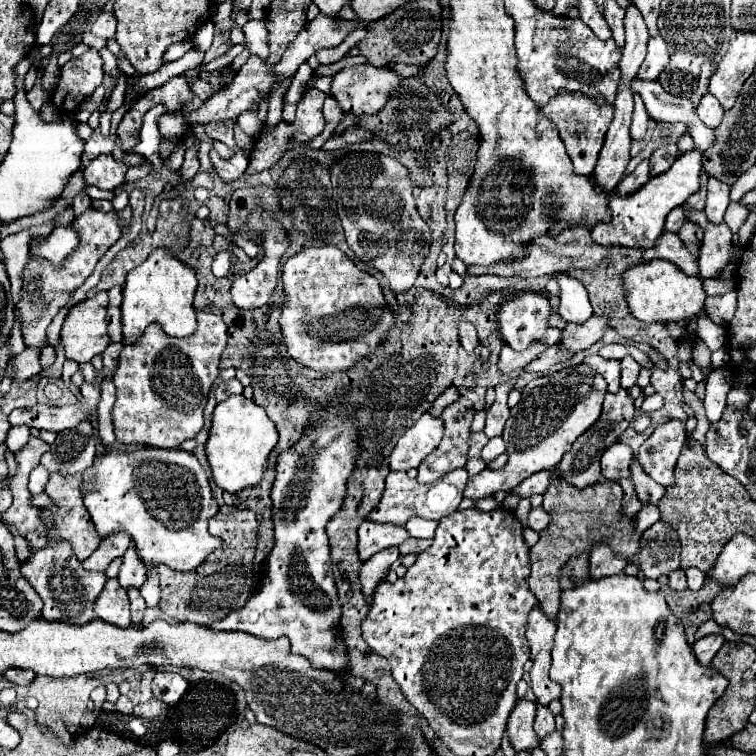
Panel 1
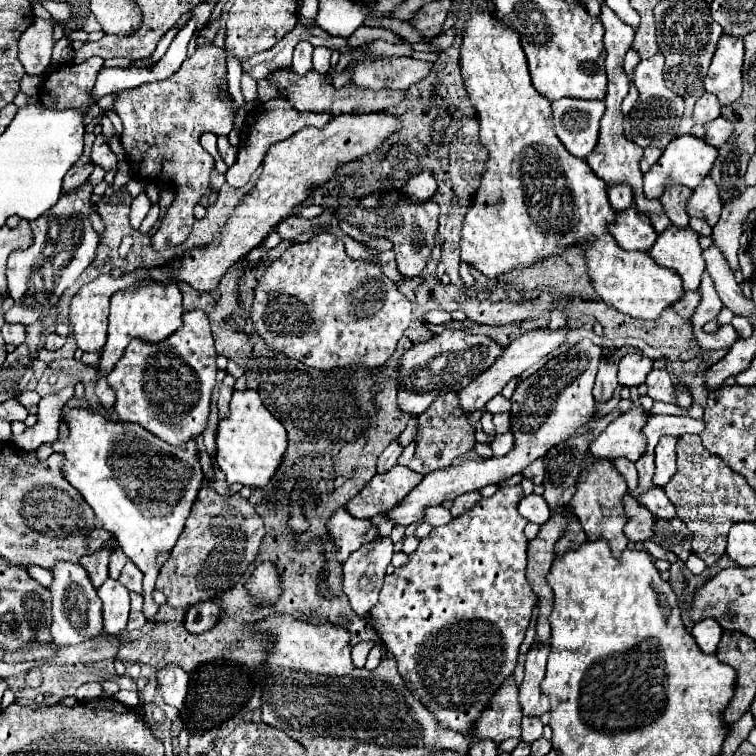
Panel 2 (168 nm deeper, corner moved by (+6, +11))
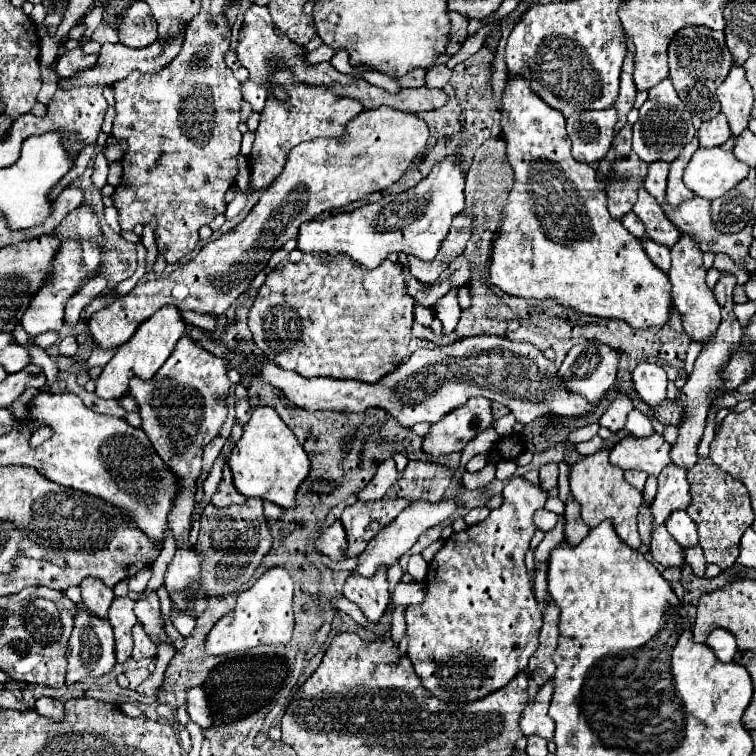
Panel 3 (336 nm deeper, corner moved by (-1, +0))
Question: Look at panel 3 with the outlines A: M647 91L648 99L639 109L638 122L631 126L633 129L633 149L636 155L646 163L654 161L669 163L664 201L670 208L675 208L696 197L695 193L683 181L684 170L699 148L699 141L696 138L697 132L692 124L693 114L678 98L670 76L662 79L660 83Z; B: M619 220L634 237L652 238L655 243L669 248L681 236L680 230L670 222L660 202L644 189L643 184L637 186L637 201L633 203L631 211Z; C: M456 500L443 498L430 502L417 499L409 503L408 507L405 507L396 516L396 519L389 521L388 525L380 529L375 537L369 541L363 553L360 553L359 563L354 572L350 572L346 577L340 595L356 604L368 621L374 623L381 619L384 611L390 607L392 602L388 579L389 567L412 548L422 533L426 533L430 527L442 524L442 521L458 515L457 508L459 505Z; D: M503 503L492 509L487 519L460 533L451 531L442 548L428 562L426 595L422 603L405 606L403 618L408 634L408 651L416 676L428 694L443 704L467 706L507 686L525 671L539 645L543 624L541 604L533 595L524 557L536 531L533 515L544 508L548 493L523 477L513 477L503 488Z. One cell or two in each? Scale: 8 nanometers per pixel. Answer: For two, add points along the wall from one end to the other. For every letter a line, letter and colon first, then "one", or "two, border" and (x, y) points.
A: two, border (695, 138), (680, 151), (669, 163)
B: two, border (631, 209), (642, 223), (646, 236)
C: two, border (389, 566), (382, 563), (370, 575), (354, 572)
D: one

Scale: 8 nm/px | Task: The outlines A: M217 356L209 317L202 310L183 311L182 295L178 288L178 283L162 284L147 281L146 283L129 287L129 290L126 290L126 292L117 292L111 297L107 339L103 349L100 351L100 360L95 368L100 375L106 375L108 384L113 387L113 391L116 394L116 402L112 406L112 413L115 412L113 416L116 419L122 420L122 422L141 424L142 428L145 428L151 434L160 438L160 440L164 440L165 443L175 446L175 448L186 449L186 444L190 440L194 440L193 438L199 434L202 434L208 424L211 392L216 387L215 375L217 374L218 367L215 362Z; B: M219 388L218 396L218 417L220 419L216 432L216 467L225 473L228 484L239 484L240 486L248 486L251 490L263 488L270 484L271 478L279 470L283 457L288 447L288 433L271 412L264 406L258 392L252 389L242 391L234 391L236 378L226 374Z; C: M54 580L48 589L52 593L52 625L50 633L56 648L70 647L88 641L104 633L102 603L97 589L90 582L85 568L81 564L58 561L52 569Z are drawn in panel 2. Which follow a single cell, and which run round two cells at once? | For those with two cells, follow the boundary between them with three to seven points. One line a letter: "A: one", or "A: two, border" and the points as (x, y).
A: two, border (184, 312), (180, 326), (159, 342), (134, 338), (112, 369), (105, 374)
B: two, border (234, 391), (229, 401), (229, 413), (220, 420)
C: one

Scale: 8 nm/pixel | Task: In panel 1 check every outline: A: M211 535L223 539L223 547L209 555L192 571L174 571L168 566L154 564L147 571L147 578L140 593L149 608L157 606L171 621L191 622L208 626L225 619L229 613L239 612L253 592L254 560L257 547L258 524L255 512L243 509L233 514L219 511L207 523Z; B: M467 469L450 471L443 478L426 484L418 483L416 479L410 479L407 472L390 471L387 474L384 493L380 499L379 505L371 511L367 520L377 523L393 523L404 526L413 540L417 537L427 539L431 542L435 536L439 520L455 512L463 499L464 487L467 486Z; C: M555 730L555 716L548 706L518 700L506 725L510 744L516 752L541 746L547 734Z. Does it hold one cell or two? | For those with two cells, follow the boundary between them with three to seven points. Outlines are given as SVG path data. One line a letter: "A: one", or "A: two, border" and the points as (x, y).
A: two, border (158, 566), (159, 585), (158, 604)
B: two, border (438, 521), (436, 519), (413, 516), (404, 526)
C: two, border (536, 703), (533, 729), (535, 735), (541, 740)

